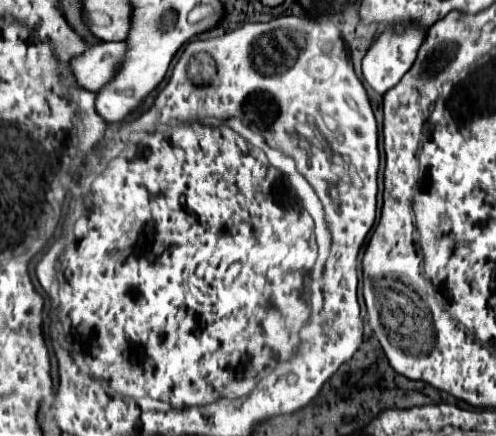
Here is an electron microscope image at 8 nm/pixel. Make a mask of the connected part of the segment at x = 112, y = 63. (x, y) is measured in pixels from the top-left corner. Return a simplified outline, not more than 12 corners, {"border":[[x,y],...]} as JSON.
{"border":[[100,43],[72,61],[80,87],[114,79],[126,43]]}

